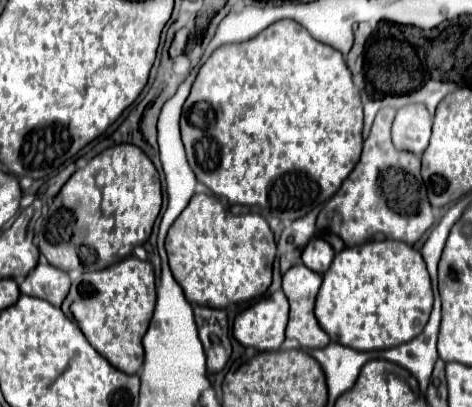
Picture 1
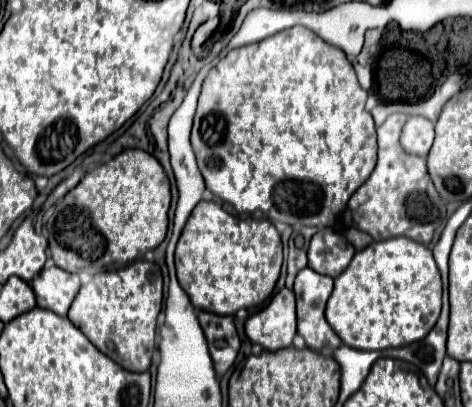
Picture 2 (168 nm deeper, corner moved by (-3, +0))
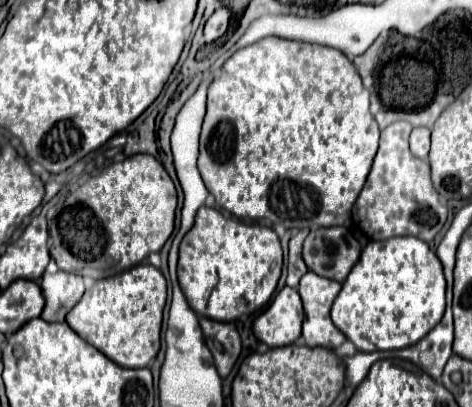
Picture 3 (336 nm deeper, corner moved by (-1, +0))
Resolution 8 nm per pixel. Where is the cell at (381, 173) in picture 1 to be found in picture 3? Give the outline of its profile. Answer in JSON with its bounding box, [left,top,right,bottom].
[352,120,448,242]

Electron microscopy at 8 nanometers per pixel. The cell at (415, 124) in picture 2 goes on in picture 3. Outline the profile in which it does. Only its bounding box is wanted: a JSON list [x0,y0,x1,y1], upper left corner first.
[410,128,430,158]

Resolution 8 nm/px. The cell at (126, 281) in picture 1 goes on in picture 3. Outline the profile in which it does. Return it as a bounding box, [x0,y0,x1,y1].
[66,262,166,368]

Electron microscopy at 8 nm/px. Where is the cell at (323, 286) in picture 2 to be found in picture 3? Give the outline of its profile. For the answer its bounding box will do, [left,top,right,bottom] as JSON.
[298,270,346,350]

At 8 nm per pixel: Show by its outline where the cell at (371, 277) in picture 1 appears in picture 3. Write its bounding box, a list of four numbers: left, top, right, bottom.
[330,236,446,352]

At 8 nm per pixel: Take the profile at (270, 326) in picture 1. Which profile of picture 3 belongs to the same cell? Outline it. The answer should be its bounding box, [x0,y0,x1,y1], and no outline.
[252,286,302,346]

